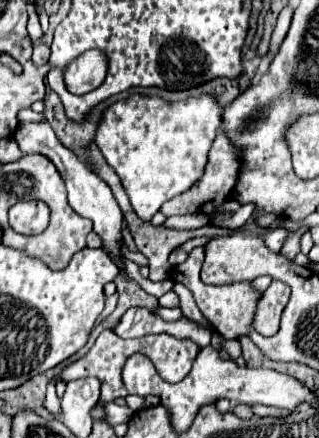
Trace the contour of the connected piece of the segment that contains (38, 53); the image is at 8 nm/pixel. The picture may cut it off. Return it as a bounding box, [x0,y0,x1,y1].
[33,44,51,64]

